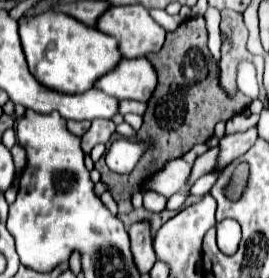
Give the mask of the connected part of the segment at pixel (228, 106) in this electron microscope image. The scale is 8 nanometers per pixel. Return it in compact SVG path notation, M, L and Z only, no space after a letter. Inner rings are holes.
M190 18L186 22L182 22L178 26L178 30L170 32L168 38L166 38L166 44L162 46L162 50L158 54L148 54L146 58L154 64L154 68L158 70L158 88L154 90L152 98L148 100L148 110L144 114L144 124L136 136L138 142L148 142L150 148L142 154L142 158L136 164L136 167L128 175L116 174L110 170L105 163L104 156L101 157L94 167L101 174L101 181L106 182L110 186L110 192L114 194L116 202L118 202L118 208L120 208L120 214L128 214L134 210L130 198L134 192L140 192L141 184L143 181L150 177L155 171L161 169L168 160L174 160L174 158L180 158L182 154L186 154L194 144L204 144L212 134L214 134L214 126L218 122L226 122L230 120L232 116L236 116L238 112L244 112L248 108L248 96L244 96L242 92L234 92L234 94L228 94L222 84L220 84L220 76L218 76L218 64L216 60L212 58L210 50L207 46L208 34L205 26L204 18ZM196 50L198 52L198 76L186 76L184 74L184 62L186 62L186 56L188 52Z

